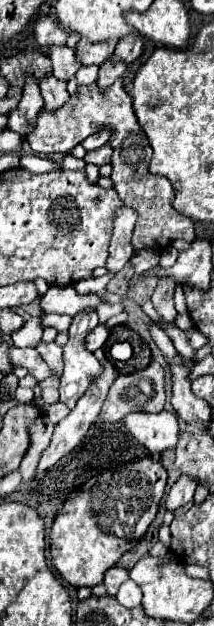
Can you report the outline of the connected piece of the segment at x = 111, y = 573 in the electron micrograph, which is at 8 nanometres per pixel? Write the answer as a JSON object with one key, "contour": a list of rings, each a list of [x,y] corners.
{"contour":[[[121,566],[109,568],[105,574],[105,580],[103,580],[103,584],[107,586],[107,594],[117,596],[117,592],[125,580],[129,580],[129,568],[121,568]]]}

